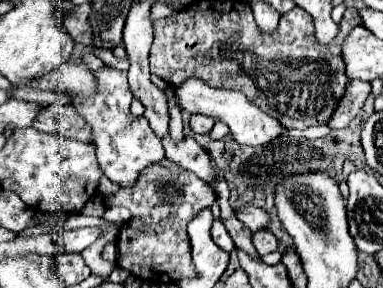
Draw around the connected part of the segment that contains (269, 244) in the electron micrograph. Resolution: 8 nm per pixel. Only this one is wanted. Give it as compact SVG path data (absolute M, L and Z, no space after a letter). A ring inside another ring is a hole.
M270 229L256 231L256 233L252 235L252 243L254 243L254 247L256 247L256 251L258 251L260 257L262 257L262 255L268 255L268 253L272 253L272 251L278 251L278 241L276 241L276 237L270 233Z

